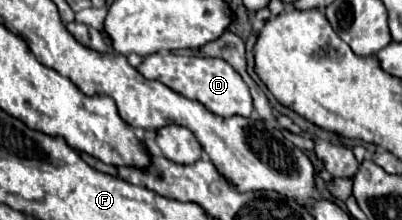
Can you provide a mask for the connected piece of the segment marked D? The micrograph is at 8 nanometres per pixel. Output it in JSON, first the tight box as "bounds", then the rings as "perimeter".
{"bounds":[138,53,254,117],"perimeter":[[[154,53],[144,59],[144,63],[138,67],[140,73],[144,73],[146,79],[156,79],[170,87],[172,91],[200,101],[206,109],[220,117],[250,117],[254,111],[254,101],[250,95],[248,85],[240,77],[240,73],[228,65],[224,59],[210,59],[210,57],[184,57],[174,53]]]}

